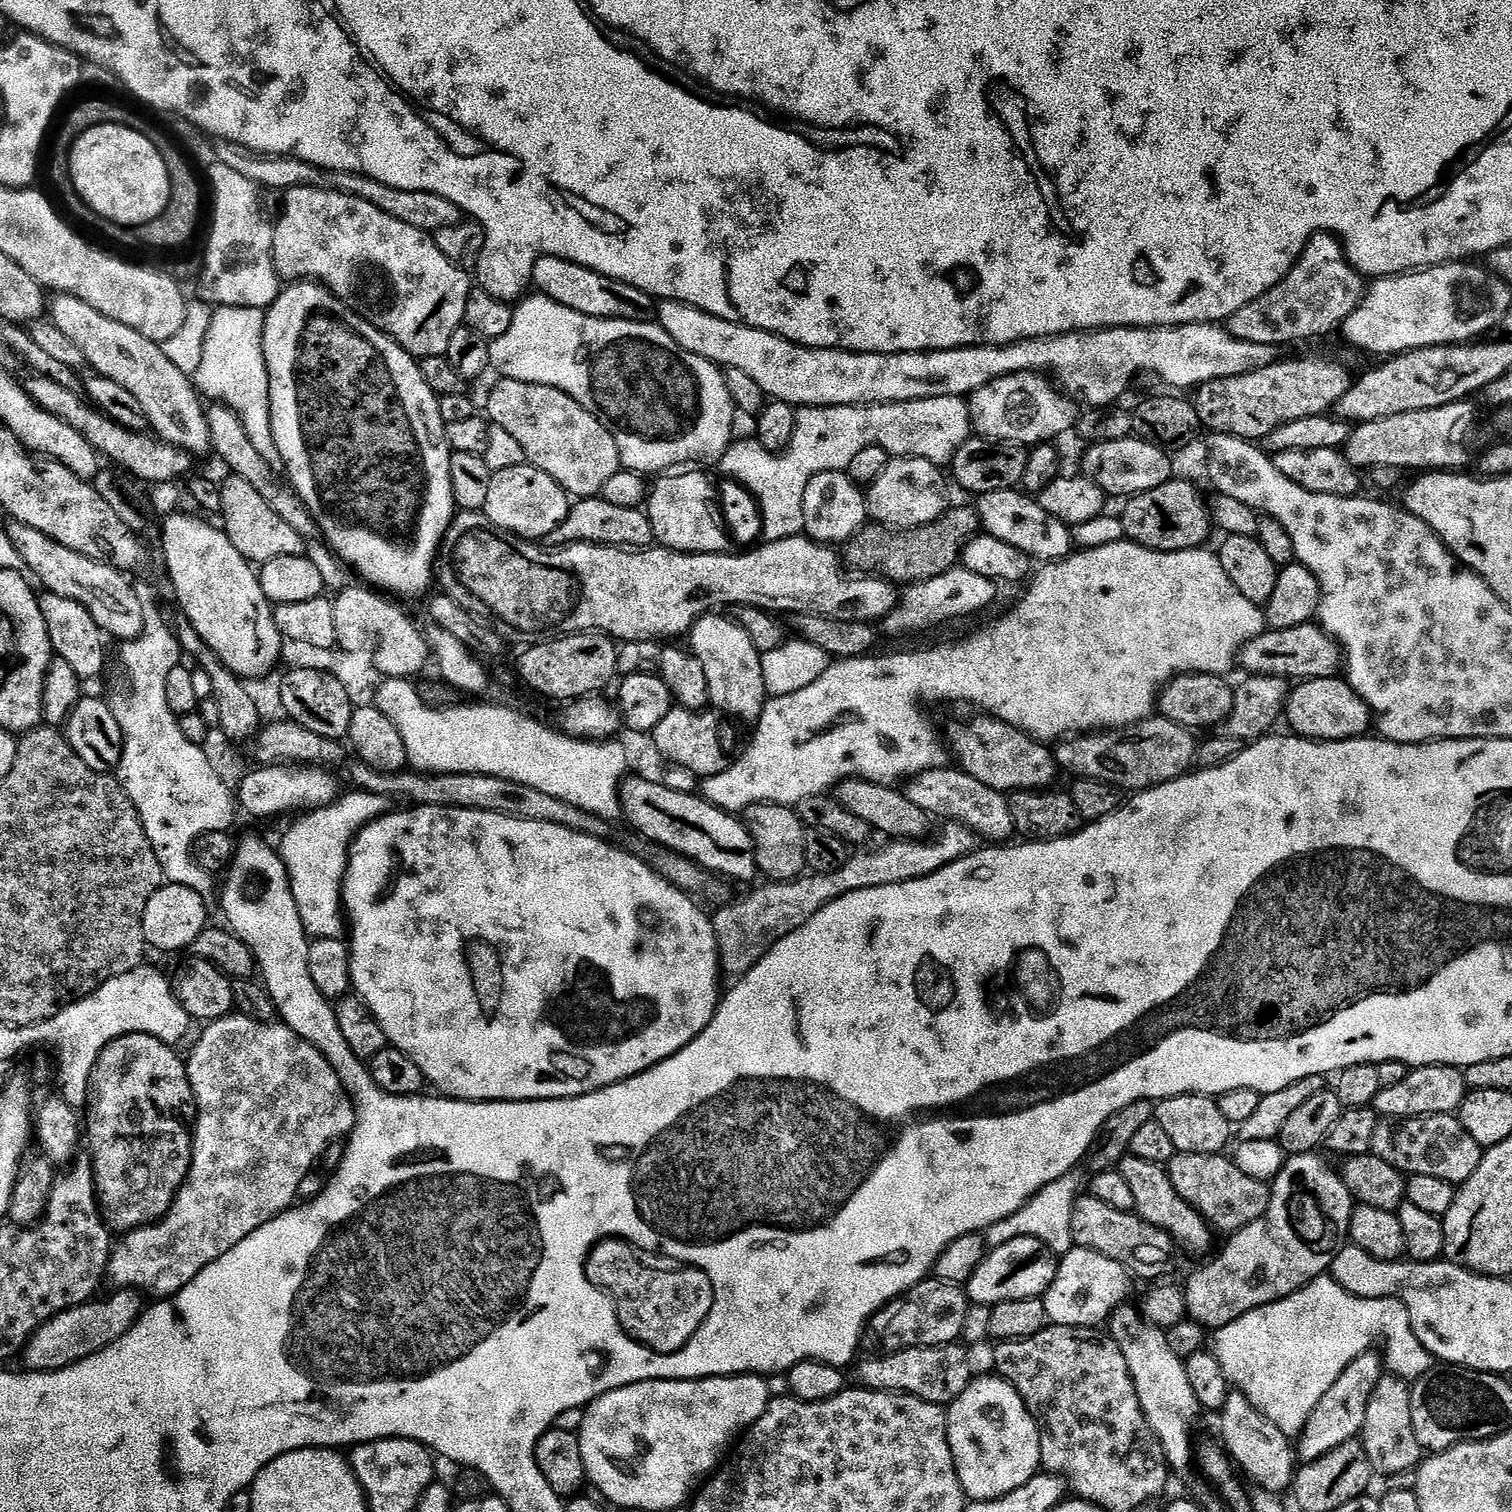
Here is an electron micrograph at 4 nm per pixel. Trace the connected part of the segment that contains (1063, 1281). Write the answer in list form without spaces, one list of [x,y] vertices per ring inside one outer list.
[[[1075,1246],[1069,1249],[1064,1257],[1059,1257],[1056,1276],[1042,1295],[1048,1324],[1075,1328],[1103,1325],[1115,1308],[1129,1299],[1133,1277],[1127,1268],[1094,1250]]]

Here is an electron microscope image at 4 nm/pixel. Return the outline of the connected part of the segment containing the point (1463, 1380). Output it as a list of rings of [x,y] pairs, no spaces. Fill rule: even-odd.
[[[1436,1366],[1418,1377],[1411,1385],[1410,1422],[1414,1422],[1414,1434],[1421,1449],[1435,1454],[1445,1452],[1455,1444],[1467,1440],[1488,1440],[1503,1432],[1504,1396],[1508,1388],[1499,1375],[1476,1372],[1474,1369]]]

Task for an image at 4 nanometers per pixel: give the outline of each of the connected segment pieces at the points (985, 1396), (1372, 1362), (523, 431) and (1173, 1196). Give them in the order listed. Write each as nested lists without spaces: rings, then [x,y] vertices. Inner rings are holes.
[[[980,1374],[976,1388],[972,1392],[962,1390],[957,1397],[960,1404],[952,1401],[946,1412],[952,1415],[952,1441],[950,1454],[958,1482],[969,1501],[1000,1499],[1020,1486],[1025,1486],[1041,1471],[1042,1446],[1040,1426],[1030,1414],[1026,1402],[1018,1394],[1016,1387],[999,1374]]]
[[[1374,1350],[1364,1351],[1344,1368],[1331,1389],[1312,1411],[1297,1439],[1296,1456],[1301,1463],[1311,1464],[1319,1460],[1336,1447],[1355,1439],[1363,1431],[1370,1394],[1376,1389],[1383,1374],[1383,1359],[1378,1352],[1374,1353]]]
[[[500,376],[488,388],[486,416],[497,429],[515,440],[515,447],[527,463],[546,470],[569,497],[599,497],[606,482],[621,471],[618,446],[610,430],[562,390]]]
[[[1128,1154],[1118,1164],[1118,1171],[1130,1186],[1134,1194],[1134,1208],[1142,1219],[1158,1226],[1176,1244],[1177,1249],[1189,1252],[1192,1256],[1200,1256],[1203,1252],[1211,1253],[1213,1229],[1207,1220],[1200,1215],[1194,1206],[1190,1206],[1174,1190],[1172,1179],[1159,1164],[1151,1164],[1148,1160],[1139,1160],[1137,1156]]]

